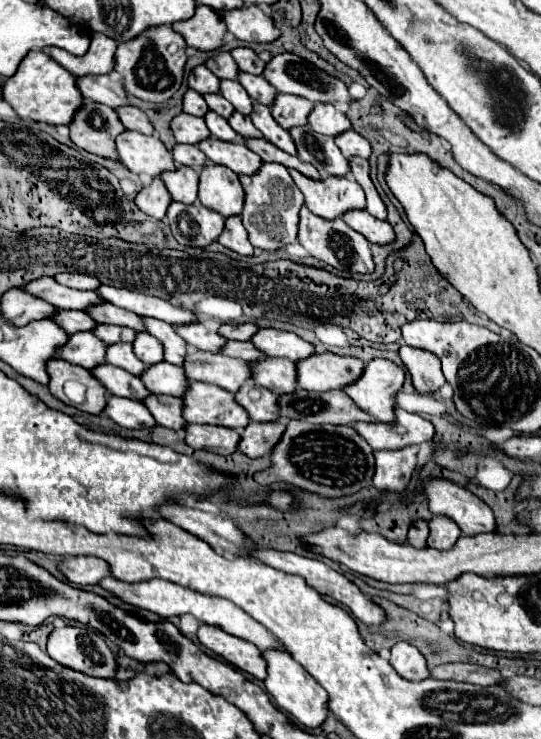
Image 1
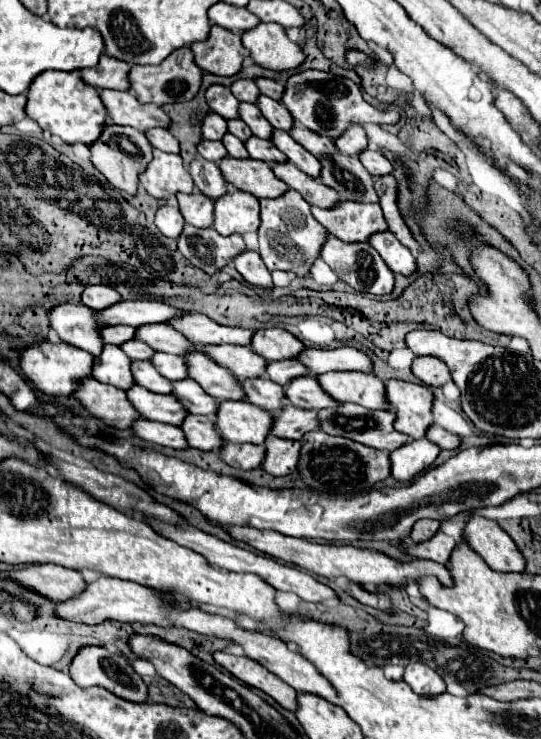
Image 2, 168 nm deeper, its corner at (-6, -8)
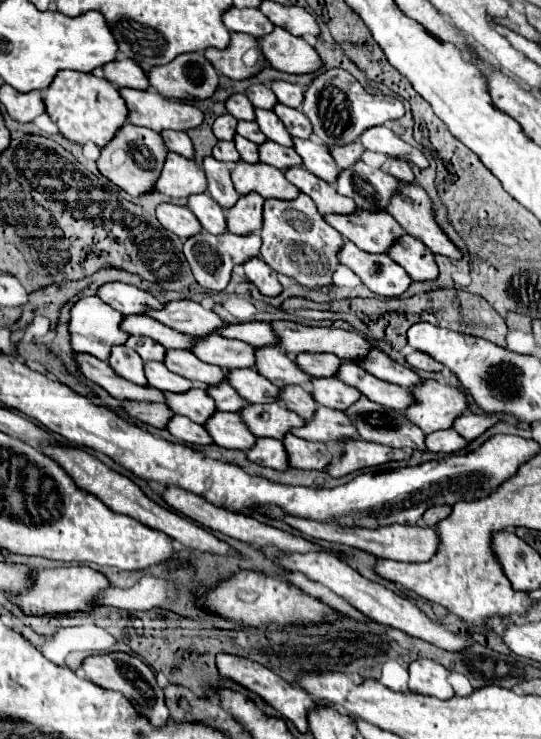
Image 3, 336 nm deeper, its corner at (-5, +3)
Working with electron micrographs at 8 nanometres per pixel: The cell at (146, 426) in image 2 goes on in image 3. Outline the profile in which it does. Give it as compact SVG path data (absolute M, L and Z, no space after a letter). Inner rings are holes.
M172 416L168 420L168 424L166 424L166 430L174 438L178 438L178 440L182 440L186 444L196 444L196 446L212 444L212 438L208 436L208 432L200 424L188 420L186 416Z

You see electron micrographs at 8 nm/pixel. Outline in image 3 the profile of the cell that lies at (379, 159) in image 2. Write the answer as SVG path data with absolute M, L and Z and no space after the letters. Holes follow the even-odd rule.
M386 158L386 162L380 166L384 172L392 174L394 178L402 180L402 182L412 182L414 180L414 174L410 170L410 166L404 162L404 160L392 160L392 158Z

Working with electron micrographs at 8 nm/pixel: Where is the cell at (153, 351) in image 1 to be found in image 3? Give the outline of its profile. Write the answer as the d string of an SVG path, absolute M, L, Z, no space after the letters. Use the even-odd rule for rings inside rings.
M166 350L164 356L164 364L174 372L180 374L188 380L194 382L202 382L202 384L218 384L222 380L226 380L226 372L220 366L202 362L200 358L196 358L192 352L184 352L184 350Z

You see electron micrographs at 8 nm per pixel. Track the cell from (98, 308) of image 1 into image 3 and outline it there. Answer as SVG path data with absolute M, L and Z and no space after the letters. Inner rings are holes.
M220 334L206 336L206 340L196 340L196 348L192 348L192 352L200 360L216 364L224 370L254 366L254 352L250 344L244 344L240 340L230 340Z

